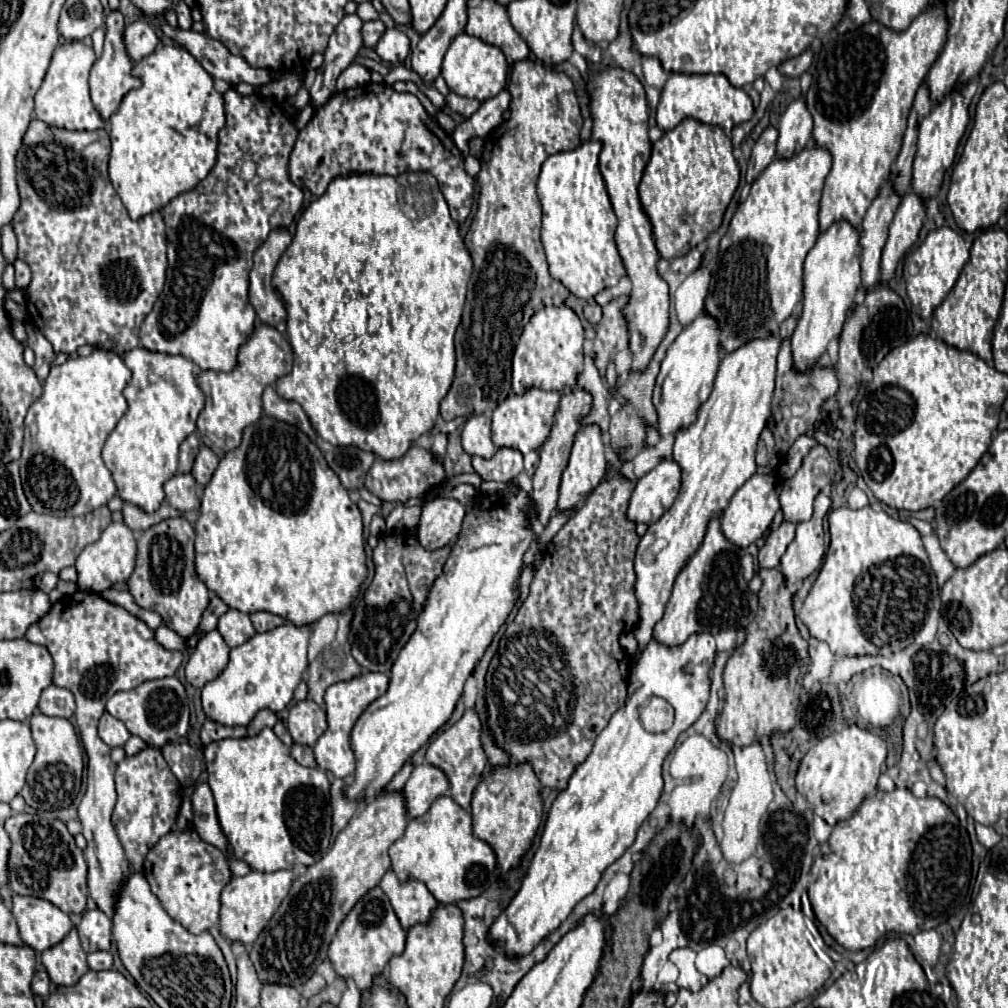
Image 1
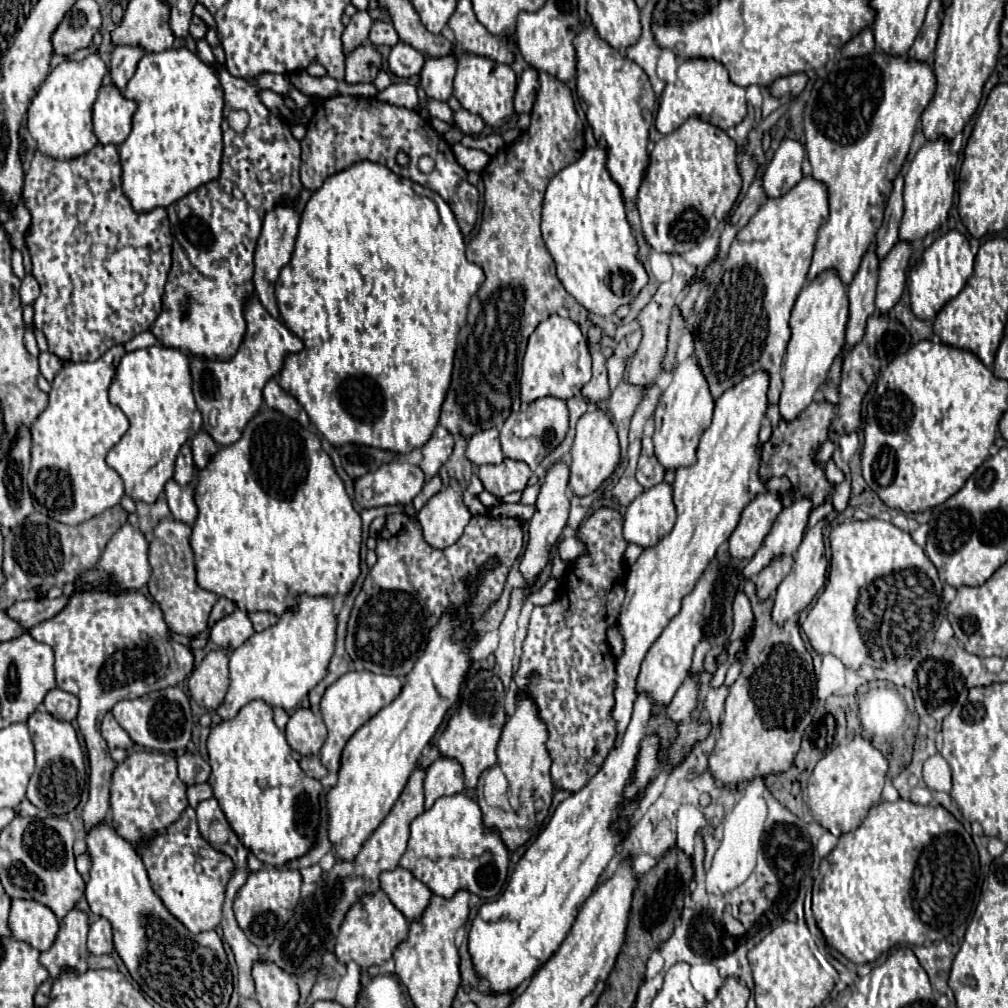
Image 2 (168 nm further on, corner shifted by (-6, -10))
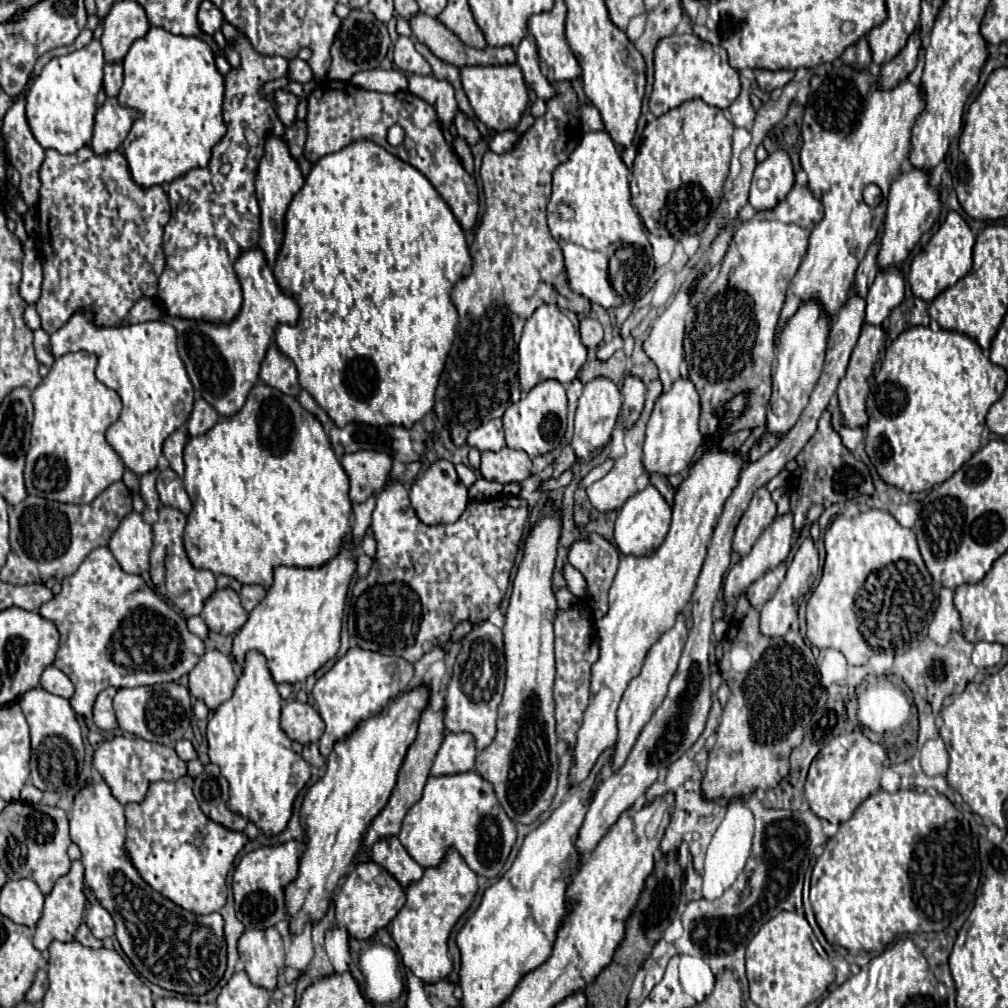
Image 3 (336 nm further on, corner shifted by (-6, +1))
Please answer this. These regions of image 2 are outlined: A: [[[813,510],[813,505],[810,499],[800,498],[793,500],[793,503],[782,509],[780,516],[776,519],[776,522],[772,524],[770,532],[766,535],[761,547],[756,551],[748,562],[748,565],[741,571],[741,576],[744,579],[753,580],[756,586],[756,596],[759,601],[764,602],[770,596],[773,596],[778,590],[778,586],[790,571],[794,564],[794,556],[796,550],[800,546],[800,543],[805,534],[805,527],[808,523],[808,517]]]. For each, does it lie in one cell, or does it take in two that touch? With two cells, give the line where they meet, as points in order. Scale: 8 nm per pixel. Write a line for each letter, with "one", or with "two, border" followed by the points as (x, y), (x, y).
A: two, border (793, 557), (788, 555), (773, 559), (752, 579)

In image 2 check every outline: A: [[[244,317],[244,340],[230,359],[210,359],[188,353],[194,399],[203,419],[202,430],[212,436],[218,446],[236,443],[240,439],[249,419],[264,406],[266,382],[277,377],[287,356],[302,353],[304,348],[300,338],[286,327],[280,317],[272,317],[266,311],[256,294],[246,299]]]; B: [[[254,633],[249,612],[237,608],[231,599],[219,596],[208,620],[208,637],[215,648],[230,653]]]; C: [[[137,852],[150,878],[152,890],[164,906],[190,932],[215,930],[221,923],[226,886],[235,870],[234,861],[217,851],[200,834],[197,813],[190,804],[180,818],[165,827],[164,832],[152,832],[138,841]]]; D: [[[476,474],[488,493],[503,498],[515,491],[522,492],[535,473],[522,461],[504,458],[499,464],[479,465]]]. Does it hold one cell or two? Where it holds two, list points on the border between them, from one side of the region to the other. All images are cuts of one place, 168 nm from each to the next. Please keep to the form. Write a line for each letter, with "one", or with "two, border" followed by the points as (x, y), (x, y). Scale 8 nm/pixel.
A: one
B: two, border (237, 608), (219, 618), (208, 629)
C: one
D: one

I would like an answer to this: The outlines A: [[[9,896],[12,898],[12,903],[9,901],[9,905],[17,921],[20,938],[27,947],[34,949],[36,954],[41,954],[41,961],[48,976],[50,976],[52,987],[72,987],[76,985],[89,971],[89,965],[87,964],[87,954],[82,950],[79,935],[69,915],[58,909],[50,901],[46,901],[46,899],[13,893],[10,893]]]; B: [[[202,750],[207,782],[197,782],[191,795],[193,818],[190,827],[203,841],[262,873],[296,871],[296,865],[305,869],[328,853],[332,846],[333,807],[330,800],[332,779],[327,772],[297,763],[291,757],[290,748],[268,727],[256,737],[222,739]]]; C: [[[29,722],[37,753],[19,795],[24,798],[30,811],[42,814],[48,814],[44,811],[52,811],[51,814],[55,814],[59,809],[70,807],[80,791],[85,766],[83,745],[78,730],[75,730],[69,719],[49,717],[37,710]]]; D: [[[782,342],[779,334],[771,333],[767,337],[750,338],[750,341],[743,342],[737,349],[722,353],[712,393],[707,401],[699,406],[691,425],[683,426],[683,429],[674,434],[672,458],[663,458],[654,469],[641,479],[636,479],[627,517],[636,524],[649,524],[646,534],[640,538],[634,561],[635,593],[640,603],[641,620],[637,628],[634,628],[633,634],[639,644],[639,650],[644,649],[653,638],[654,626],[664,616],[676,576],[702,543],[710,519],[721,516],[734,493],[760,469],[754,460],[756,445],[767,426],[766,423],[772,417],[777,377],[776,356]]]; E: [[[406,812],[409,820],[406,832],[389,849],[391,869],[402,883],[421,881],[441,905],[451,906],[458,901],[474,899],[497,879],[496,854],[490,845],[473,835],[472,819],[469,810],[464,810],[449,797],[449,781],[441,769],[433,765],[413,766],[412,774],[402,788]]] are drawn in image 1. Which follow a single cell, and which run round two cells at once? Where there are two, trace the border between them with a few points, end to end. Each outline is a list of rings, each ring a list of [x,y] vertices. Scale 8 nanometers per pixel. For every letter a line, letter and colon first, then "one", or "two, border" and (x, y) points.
A: two, border (74, 928), (56, 944), (40, 953)
B: two, border (207, 781), (213, 796), (217, 821), (226, 839), (230, 854)
C: one
D: two, border (672, 457), (681, 468), (679, 490), (671, 505), (656, 520), (649, 524)
E: two, border (448, 794), (443, 794), (423, 814), (409, 820)

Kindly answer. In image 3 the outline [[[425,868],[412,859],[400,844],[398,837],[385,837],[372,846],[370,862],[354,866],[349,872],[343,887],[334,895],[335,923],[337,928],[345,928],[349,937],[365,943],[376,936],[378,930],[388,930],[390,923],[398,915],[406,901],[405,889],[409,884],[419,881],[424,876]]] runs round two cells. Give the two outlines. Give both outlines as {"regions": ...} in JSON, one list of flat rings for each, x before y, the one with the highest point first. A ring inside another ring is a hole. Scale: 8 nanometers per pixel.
{"regions":[[[385,837,373,844,371,861,387,870,405,889,424,876,425,868,412,859,398,837]],[[370,861,354,866,343,887,337,889,334,901,334,925,337,928,345,928,349,937,368,943,368,938,376,936,378,930,388,930,390,923,405,904,406,893,405,888,400,886,394,876,376,862]]]}

